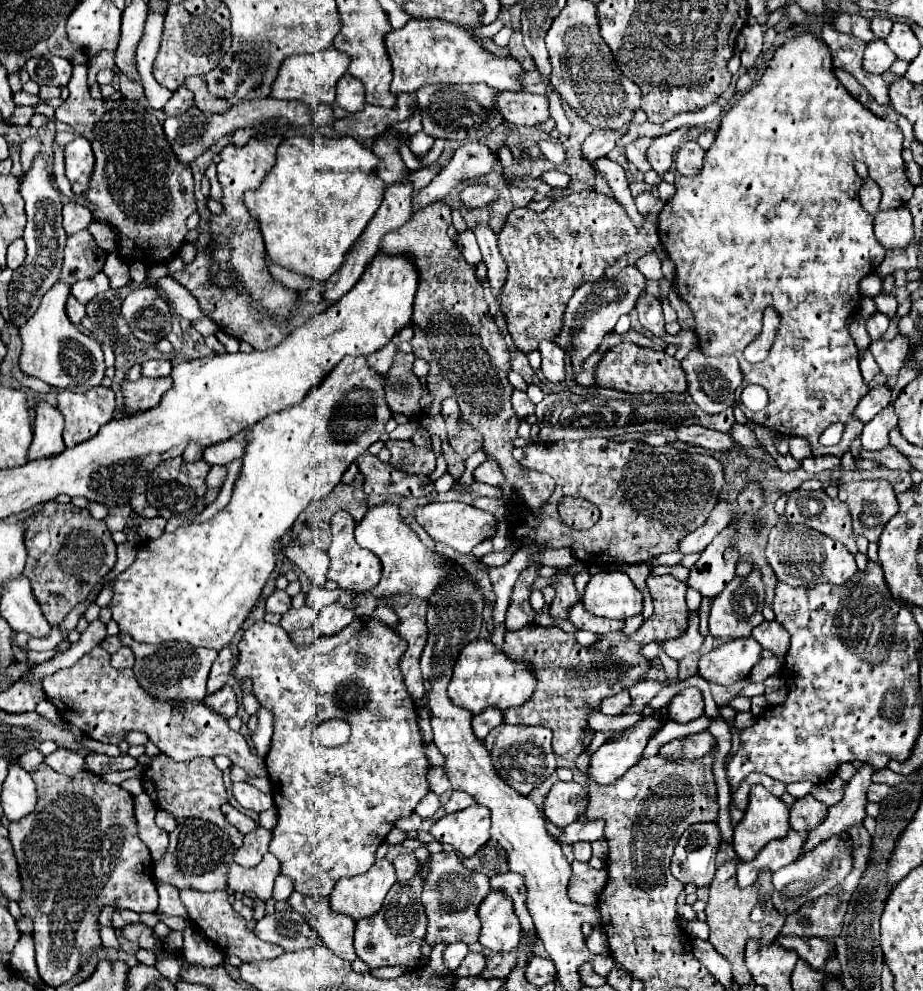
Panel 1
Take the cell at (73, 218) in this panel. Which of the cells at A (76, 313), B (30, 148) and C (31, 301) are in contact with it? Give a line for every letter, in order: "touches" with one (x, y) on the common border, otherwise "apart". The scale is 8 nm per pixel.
A: apart
B: apart
C: touches (62, 221)

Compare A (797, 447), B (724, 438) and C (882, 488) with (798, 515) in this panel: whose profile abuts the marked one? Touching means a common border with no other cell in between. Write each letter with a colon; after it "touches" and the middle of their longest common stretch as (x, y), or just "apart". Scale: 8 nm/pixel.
A: apart
B: apart
C: touches (849, 512)

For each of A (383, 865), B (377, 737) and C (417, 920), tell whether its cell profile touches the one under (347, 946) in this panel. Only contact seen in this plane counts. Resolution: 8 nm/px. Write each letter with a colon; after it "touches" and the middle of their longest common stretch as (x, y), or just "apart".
A: touches (339, 912)
B: touches (310, 894)
C: touches (353, 939)

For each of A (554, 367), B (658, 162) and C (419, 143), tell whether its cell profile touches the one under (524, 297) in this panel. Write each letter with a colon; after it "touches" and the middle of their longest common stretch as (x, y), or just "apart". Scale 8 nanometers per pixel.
A: touches (542, 341)
B: apart
C: apart

